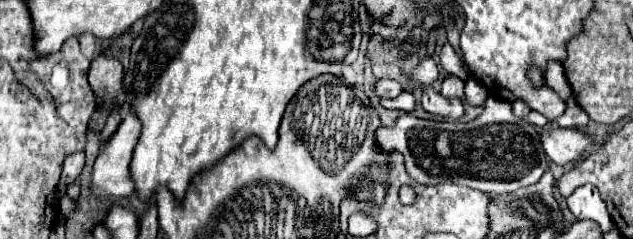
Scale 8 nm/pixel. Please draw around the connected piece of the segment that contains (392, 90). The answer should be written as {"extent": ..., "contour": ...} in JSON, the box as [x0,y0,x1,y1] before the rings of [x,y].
{"extent":[376,81,402,99],"contour":[[[376,81],[376,93],[380,97],[388,97],[388,99],[394,99],[402,93],[402,85],[396,83],[396,81]]]}

